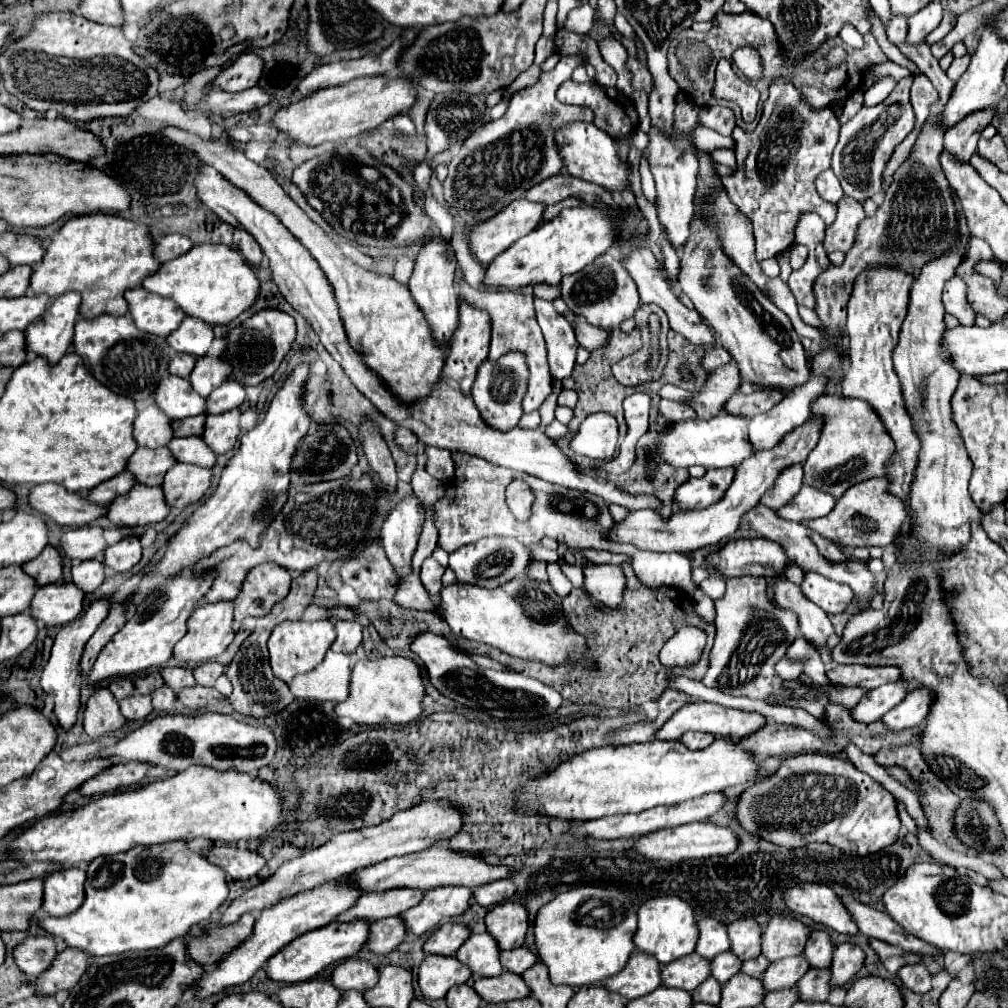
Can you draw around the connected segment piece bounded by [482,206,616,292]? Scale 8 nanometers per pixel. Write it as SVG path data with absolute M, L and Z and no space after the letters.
M570 208L562 210L554 220L540 224L534 232L516 240L506 252L496 256L486 268L482 280L484 290L524 290L526 286L550 284L558 286L560 280L568 274L576 274L596 256L606 252L612 242L616 242L614 220L608 214L608 208Z

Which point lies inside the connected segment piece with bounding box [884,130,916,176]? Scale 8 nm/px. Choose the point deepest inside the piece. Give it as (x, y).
(901, 154)

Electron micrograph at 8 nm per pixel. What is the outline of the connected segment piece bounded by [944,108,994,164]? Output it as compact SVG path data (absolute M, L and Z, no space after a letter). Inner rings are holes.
M994 108L974 112L956 126L952 126L944 134L944 150L950 152L950 156L954 156L956 160L962 160L962 164L966 164L970 156L976 152L976 142L980 138L980 132L990 124L992 116Z

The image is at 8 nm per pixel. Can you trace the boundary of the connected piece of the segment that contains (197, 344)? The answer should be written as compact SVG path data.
M186 316L180 328L168 336L168 344L174 350L190 352L194 356L206 356L212 340L214 340L212 326L194 316Z

